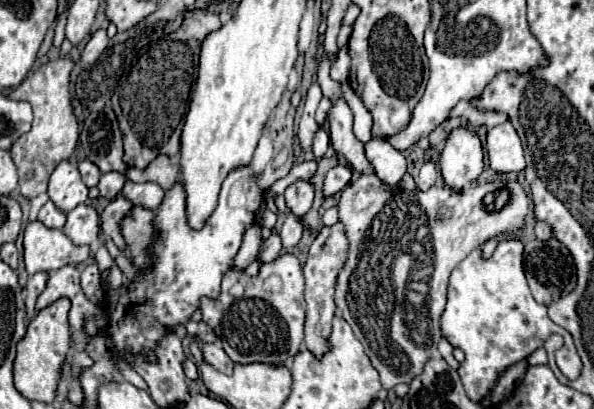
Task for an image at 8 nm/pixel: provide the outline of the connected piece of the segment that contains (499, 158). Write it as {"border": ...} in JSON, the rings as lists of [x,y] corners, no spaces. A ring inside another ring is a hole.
{"border":[[[503,122],[487,132],[487,154],[495,172],[509,174],[525,168],[521,140],[511,122]]]}

